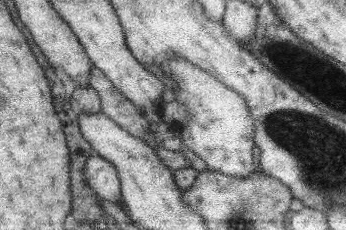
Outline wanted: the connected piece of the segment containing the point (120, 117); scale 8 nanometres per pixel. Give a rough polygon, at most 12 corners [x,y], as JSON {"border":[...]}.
{"border":[[94,66],[87,85],[99,95],[100,112],[130,135],[144,135],[150,121]]}

